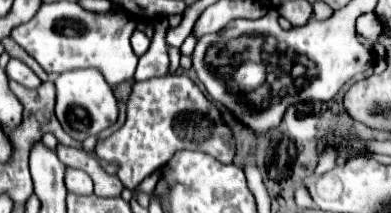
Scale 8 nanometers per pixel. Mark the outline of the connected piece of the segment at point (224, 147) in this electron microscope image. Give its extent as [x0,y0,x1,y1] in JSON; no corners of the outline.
[94,75,236,189]

